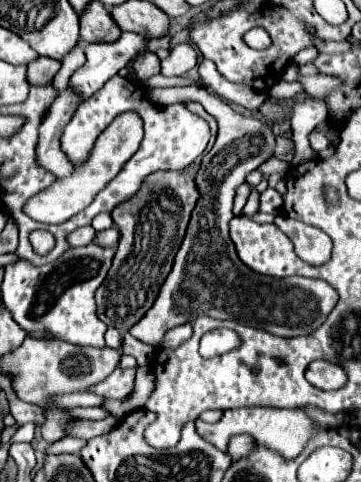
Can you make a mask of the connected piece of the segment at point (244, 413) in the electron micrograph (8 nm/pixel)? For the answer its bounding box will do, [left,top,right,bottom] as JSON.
[195,407,327,459]

